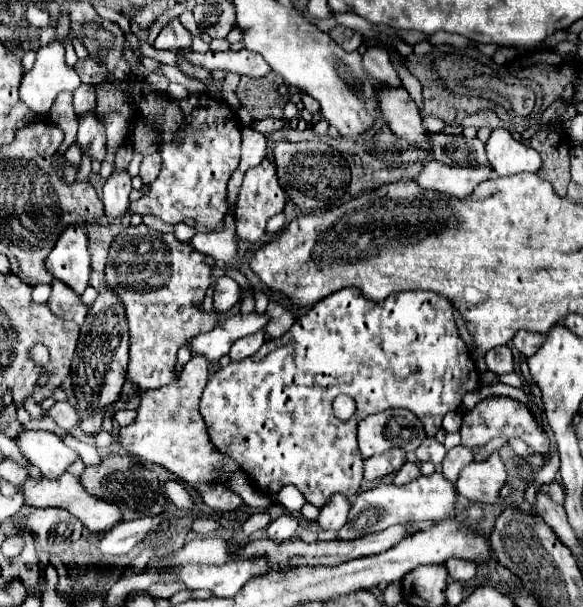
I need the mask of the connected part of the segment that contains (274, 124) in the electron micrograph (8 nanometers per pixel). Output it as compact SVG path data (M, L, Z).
M266 118L263 120L257 120L252 127L258 132L261 132L264 135L268 135L280 130L283 128L283 126L284 122L281 122L280 119Z

